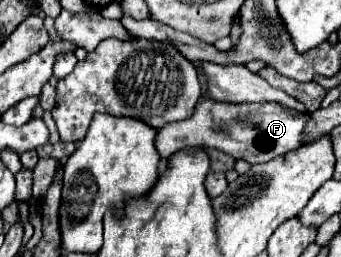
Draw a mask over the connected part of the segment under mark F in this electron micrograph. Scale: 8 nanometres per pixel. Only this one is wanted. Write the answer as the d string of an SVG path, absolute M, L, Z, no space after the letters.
M204 98L196 104L190 118L166 124L158 130L156 148L162 158L168 158L182 148L218 148L236 160L258 164L300 148L304 144L308 120L308 112L292 112L292 108L280 108L280 104L220 104Z

